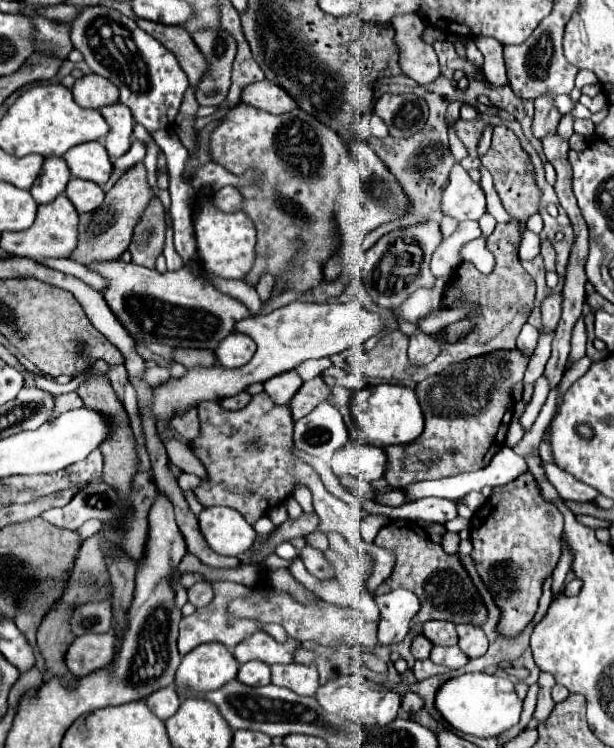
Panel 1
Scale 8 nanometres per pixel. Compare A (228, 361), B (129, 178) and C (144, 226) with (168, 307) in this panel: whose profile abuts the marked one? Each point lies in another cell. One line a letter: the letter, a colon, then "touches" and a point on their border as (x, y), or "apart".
A: touches (224, 337)
B: touches (103, 261)
C: touches (143, 265)

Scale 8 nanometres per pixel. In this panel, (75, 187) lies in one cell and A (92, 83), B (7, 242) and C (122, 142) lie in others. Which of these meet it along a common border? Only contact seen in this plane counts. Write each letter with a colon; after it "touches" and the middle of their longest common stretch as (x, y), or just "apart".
A: apart
B: touches (72, 203)
C: apart

